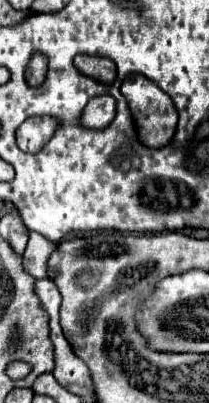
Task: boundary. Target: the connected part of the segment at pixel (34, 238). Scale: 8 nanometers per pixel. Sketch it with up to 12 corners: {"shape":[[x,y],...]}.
{"shape":[[31,233],[23,253],[25,273],[43,279],[55,245]]}

